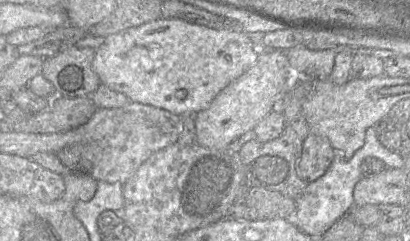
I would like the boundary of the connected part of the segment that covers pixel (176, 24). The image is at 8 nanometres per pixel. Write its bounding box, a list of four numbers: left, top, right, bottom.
[92,18,259,115]

